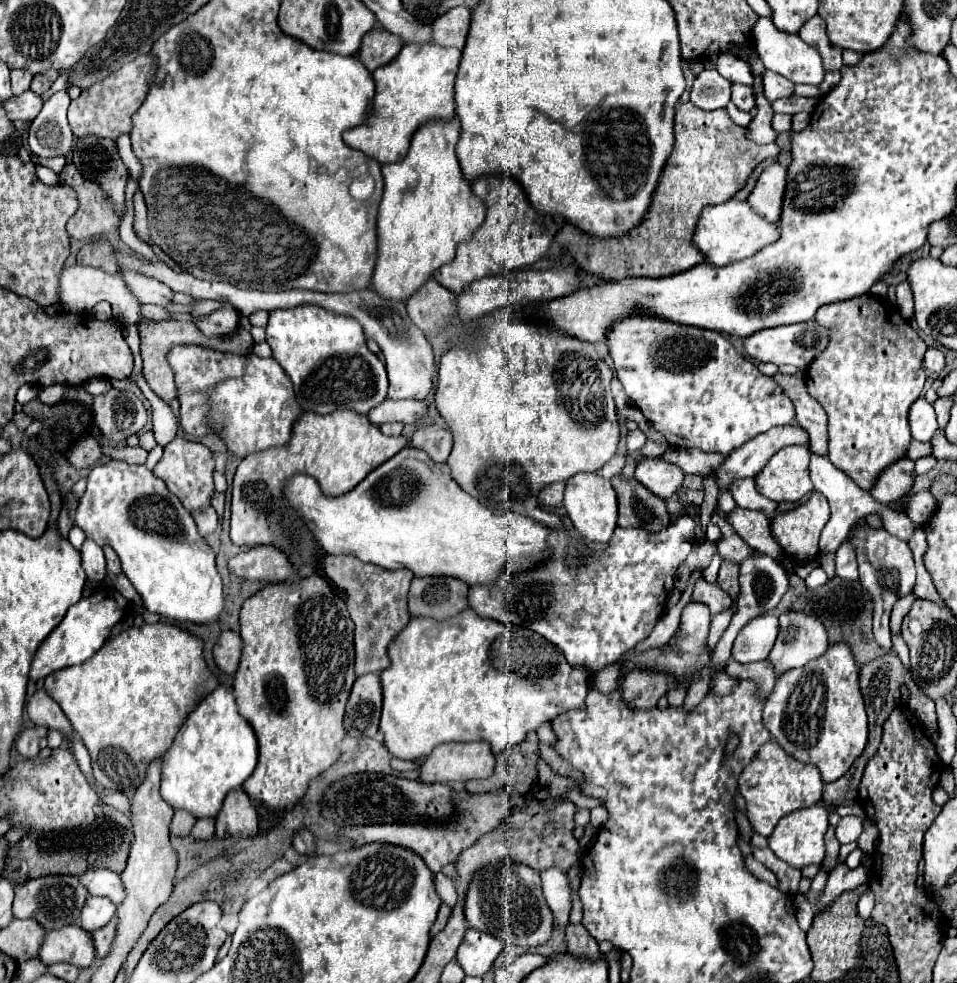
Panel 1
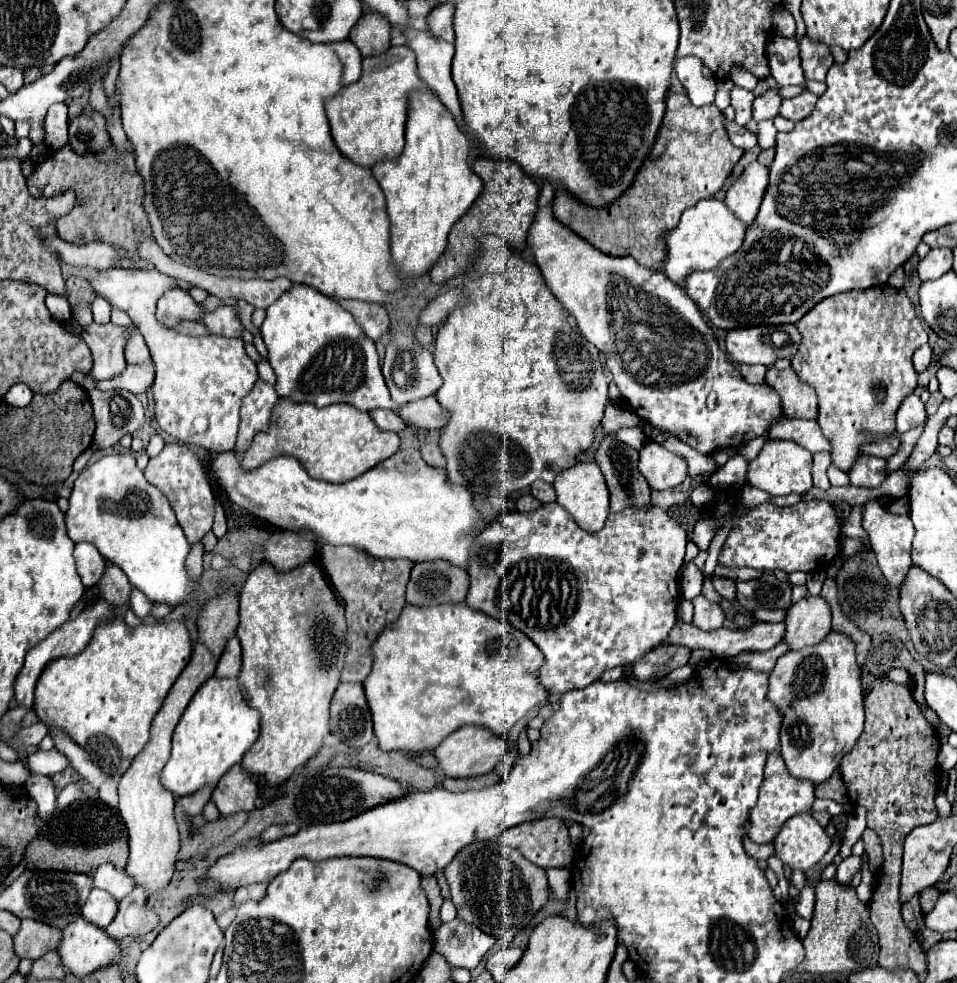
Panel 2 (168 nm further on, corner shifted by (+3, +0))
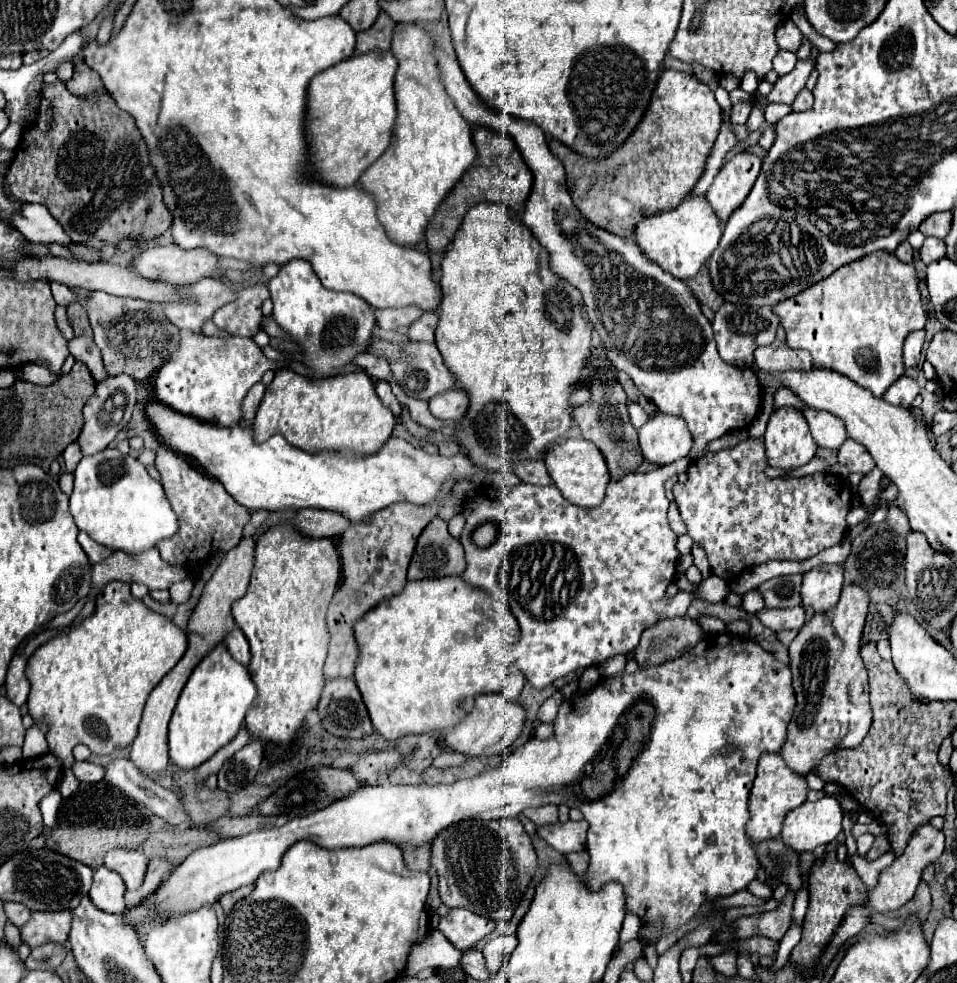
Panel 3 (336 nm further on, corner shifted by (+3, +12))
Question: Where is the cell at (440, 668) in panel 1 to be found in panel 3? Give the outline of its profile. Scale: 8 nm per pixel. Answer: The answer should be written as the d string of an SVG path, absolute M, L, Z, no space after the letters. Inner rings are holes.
M443 576L407 582L401 594L383 600L353 624L359 648L353 676L363 694L371 722L383 738L397 740L405 734L427 734L453 728L471 712L473 698L485 692L505 692L509 700L519 700L525 676L517 666L499 664L493 658L497 648L517 642L519 624L507 604L501 604L501 608L493 608L493 604L495 600L485 590L465 584L461 576Z

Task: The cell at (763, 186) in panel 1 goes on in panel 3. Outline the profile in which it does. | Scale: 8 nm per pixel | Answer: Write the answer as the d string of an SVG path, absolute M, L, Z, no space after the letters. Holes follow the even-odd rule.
M747 152L735 154L719 170L705 198L709 200L711 208L717 212L721 224L725 224L731 212L743 204L745 196L753 188L753 180L757 180L759 176L759 170L761 170L761 158Z

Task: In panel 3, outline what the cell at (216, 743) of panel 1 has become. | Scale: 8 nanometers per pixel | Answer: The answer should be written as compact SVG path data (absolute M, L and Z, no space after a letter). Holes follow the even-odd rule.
M217 644L201 664L189 676L187 686L181 690L177 708L169 722L169 758L183 770L197 768L209 760L221 746L231 742L243 726L245 714L257 698L249 672L243 664L237 664L225 644Z

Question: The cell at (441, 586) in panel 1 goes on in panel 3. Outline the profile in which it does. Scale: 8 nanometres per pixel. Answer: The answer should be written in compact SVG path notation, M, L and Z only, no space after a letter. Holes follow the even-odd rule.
M433 518L431 524L421 532L415 554L409 564L409 580L439 578L451 574L463 574L465 558L463 546L447 532L447 522Z

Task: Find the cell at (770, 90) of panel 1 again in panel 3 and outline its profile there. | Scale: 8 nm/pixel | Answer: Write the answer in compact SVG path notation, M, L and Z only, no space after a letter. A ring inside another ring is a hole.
M757 98L755 102L753 102L753 112L751 112L751 116L749 116L749 120L747 120L747 132L755 132L763 122L765 122L765 118L763 118L763 106L767 106L767 100L765 98Z

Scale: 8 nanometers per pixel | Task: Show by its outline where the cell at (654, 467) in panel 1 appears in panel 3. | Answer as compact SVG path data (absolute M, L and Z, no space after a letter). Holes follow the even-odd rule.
M659 412L639 430L639 446L653 466L665 466L691 452L693 436L681 416Z

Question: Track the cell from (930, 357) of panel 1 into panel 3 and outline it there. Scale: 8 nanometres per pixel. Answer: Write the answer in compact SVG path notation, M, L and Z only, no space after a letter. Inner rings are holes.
M913 330L905 344L903 344L903 362L907 368L913 368L917 366L917 360L919 360L919 354L921 354L921 348L923 348L923 342L925 342L925 330Z

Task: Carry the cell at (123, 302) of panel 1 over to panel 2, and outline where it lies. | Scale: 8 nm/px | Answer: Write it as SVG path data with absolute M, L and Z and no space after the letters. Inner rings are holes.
M111 268L105 272L93 272L87 282L95 296L101 296L111 306L127 312L151 350L155 364L153 396L157 424L177 440L207 448L211 454L233 450L239 428L241 398L257 380L257 366L245 354L243 340L213 334L193 338L163 328L153 314L155 302L165 290L173 288L175 282L159 270Z

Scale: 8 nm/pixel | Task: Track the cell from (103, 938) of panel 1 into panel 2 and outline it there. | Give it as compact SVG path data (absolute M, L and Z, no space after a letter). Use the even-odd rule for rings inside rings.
M137 888L119 902L119 912L115 920L105 928L105 932L113 940L121 940L125 936L139 936L149 932L157 924L157 916L147 908L145 892Z

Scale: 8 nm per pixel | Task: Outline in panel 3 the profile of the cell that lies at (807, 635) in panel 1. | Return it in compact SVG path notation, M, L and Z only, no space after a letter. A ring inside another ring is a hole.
M821 564L803 576L801 596L803 606L813 606L815 612L833 608L843 588L843 564Z

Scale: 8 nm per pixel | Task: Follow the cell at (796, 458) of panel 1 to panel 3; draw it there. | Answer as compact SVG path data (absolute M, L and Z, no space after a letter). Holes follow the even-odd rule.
M795 406L777 408L765 432L767 460L775 468L799 468L815 456L815 440L805 424L805 416Z

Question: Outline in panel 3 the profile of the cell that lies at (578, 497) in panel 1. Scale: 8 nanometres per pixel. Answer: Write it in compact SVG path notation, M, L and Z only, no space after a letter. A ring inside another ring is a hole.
M567 438L565 442L557 442L549 448L549 452L545 452L545 466L547 472L553 480L553 484L559 488L559 492L565 496L565 500L583 506L583 508L591 508L603 502L605 498L605 486L609 482L609 468L605 464L605 458L601 454L601 450L585 440L585 438Z

